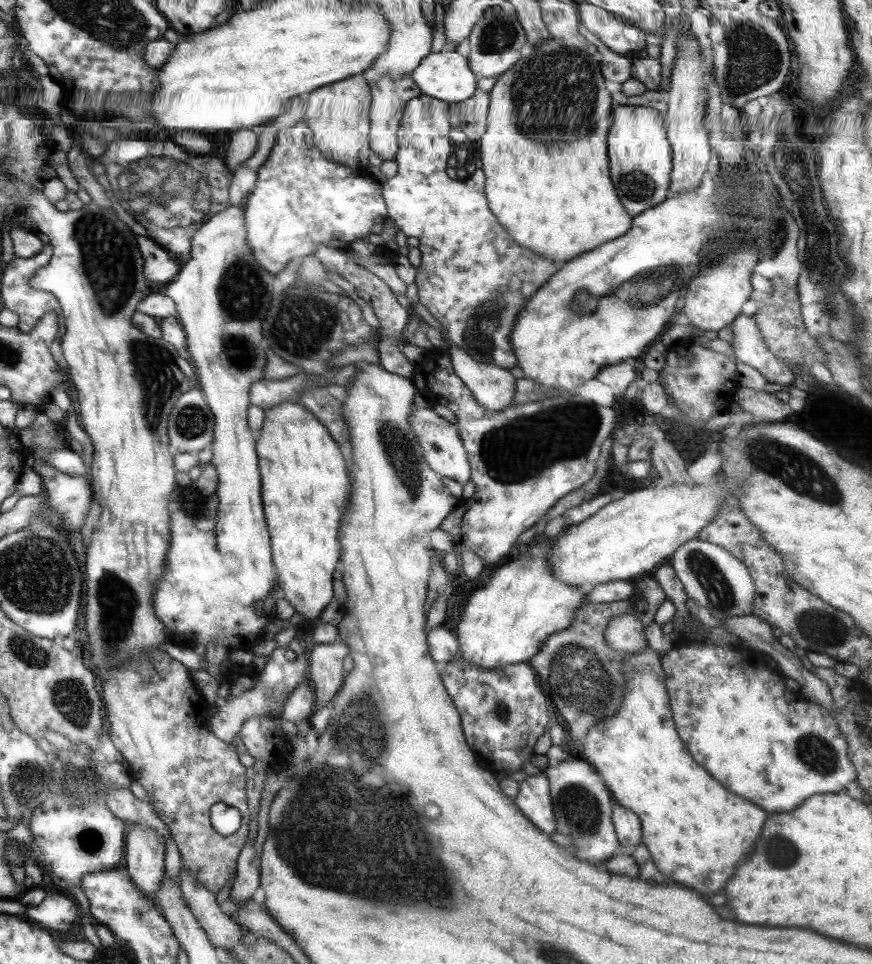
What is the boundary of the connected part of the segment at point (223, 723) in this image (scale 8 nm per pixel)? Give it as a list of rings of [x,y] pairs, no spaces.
[[[294,638],[287,646],[278,647],[275,652],[272,652],[265,667],[260,671],[255,686],[244,691],[244,693],[240,693],[238,697],[226,700],[224,706],[218,707],[218,711],[212,717],[208,717],[210,732],[226,744],[232,744],[234,737],[239,735],[243,722],[246,722],[250,716],[266,714],[272,710],[283,712],[282,704],[285,704],[302,678],[307,677],[308,670],[308,650],[298,640]]]

